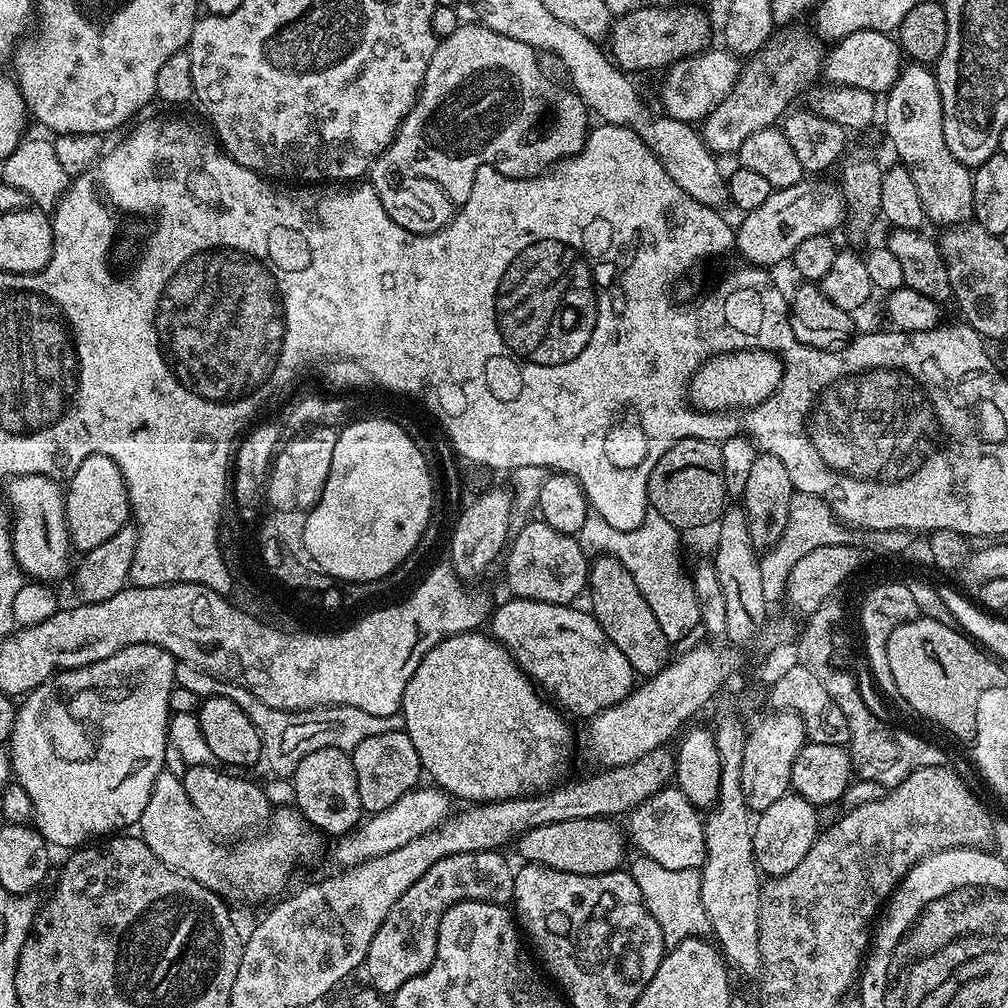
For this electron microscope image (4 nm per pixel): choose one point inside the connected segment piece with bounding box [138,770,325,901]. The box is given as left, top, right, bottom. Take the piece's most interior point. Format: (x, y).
(260, 868)

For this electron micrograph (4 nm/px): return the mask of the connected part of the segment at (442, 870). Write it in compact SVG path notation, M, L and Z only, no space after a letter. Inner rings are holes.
M499 851L495 852L463 852L442 858L390 906L386 914L386 922L378 926L378 934L374 934L374 942L370 942L370 950L366 954L362 965L362 972L368 975L367 983L373 992L380 993L388 998L395 994L410 978L425 972L434 962L436 947L438 946L438 926L442 922L442 914L455 904L464 900L485 900L487 904L507 905L514 894L514 878L516 877L513 865L508 865L508 860Z

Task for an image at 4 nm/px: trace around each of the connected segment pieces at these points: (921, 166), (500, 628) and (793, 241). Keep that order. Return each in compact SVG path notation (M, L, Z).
M915 62L901 67L900 77L894 82L882 100L882 124L884 132L892 143L894 151L900 155L899 163L908 171L910 178L914 178L914 186L918 186L918 198L922 198L922 210L929 221L939 226L966 224L973 219L972 189L973 169L967 168L954 154L950 154L950 146L946 146L946 134L942 130L942 94L938 90L936 73L931 67Z
M508 598L505 604L495 605L490 616L490 635L512 655L516 665L528 675L565 713L591 718L597 712L621 704L632 693L638 677L626 662L626 654L606 638L606 630L597 622L591 611L574 609L571 604L551 604L537 600Z
M801 182L789 188L777 188L758 206L758 210L743 213L744 220L735 229L735 251L745 256L752 266L769 266L787 261L798 250L802 238L827 236L845 223L846 205L841 189L835 183L823 188L820 184Z

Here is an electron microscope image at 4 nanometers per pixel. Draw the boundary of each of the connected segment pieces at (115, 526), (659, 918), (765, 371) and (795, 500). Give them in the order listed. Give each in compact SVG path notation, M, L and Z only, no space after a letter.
M94 454L86 458L86 462L82 462L82 466L78 466L78 470L74 470L74 474L68 477L64 493L64 517L68 523L68 537L72 539L73 549L80 554L94 550L94 546L102 546L102 542L114 538L114 534L118 534L118 530L122 530L129 523L126 482L122 478L122 470L118 470L118 466L109 456Z
M636 858L630 867L630 874L634 882L638 882L638 890L642 890L646 910L650 910L654 922L658 922L662 930L665 945L675 946L684 940L704 938L711 933L706 906L702 906L702 882L697 869L666 870L666 866L658 866L658 862Z
M753 348L751 350L745 350L743 352L723 352L720 356L711 357L701 366L701 368L696 371L694 378L688 384L688 398L691 404L691 407L699 409L702 412L722 412L727 413L729 410L736 410L732 408L740 408L739 410L747 410L758 406L766 398L770 398L774 393L776 393L776 387L780 385L780 379L784 373L784 361L776 355L775 352L763 352L760 348Z
M793 495L790 502L790 518L786 522L782 538L760 556L762 594L766 594L766 602L772 606L776 604L776 600L783 601L790 570L794 570L796 563L804 555L810 554L810 550L818 550L818 546L845 543L844 531L845 525L836 519L832 507L825 500L820 500L816 496Z

